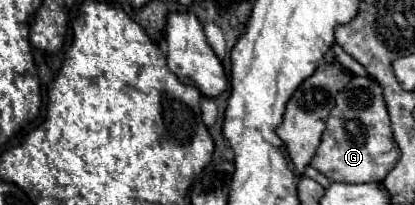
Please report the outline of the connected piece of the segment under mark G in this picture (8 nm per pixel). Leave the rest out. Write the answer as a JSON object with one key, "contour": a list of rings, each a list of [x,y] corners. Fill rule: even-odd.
{"contour":[[[351,75],[351,81],[335,97],[335,107],[327,117],[327,127],[311,167],[319,169],[331,183],[377,183],[393,169],[399,157],[379,83],[371,77]]]}

